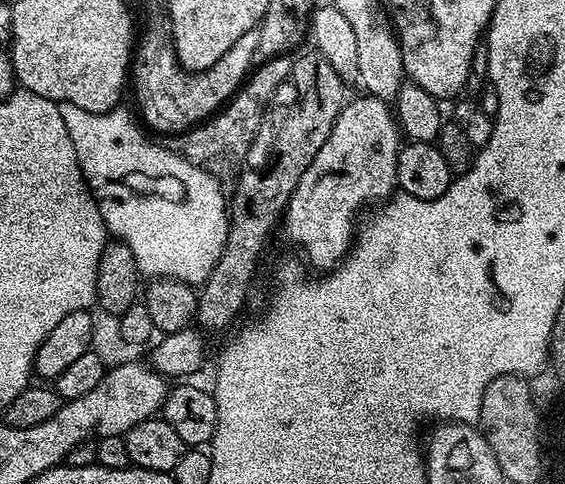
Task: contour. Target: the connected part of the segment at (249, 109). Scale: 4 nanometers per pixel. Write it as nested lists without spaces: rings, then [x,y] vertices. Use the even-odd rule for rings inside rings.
[[[288,55],[267,58],[264,64],[259,66],[232,94],[227,104],[213,113],[208,120],[193,125],[183,133],[165,136],[162,141],[164,149],[185,157],[187,161],[194,163],[199,169],[206,170],[207,173],[235,174],[245,164],[244,156],[247,155],[248,148],[253,148],[256,133],[264,122],[264,113],[272,97],[279,91],[281,85],[291,78],[292,62],[293,58]]]

